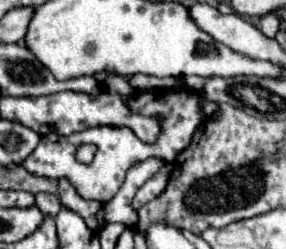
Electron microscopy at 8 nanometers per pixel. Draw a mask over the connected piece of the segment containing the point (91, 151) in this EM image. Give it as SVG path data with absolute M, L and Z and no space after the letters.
M86 144L80 146L76 153L76 159L83 164L89 164L95 155L96 152L96 146L92 144Z

